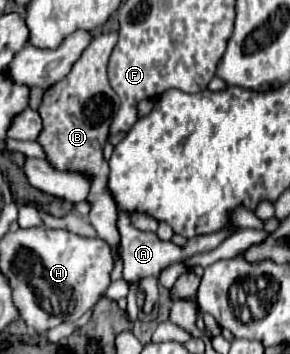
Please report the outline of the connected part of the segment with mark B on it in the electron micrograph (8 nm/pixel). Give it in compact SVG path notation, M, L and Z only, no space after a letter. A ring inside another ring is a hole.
M117 32L99 34L91 40L91 44L83 50L79 60L73 64L69 74L45 90L39 116L43 120L43 130L37 136L47 162L55 170L63 172L79 172L91 180L91 190L87 202L91 204L89 222L97 230L97 236L111 246L113 260L119 260L119 230L117 230L117 204L107 190L109 166L103 158L103 146L107 144L109 126L113 120L113 112L119 108L119 96L109 86L107 80L107 62L117 44Z

